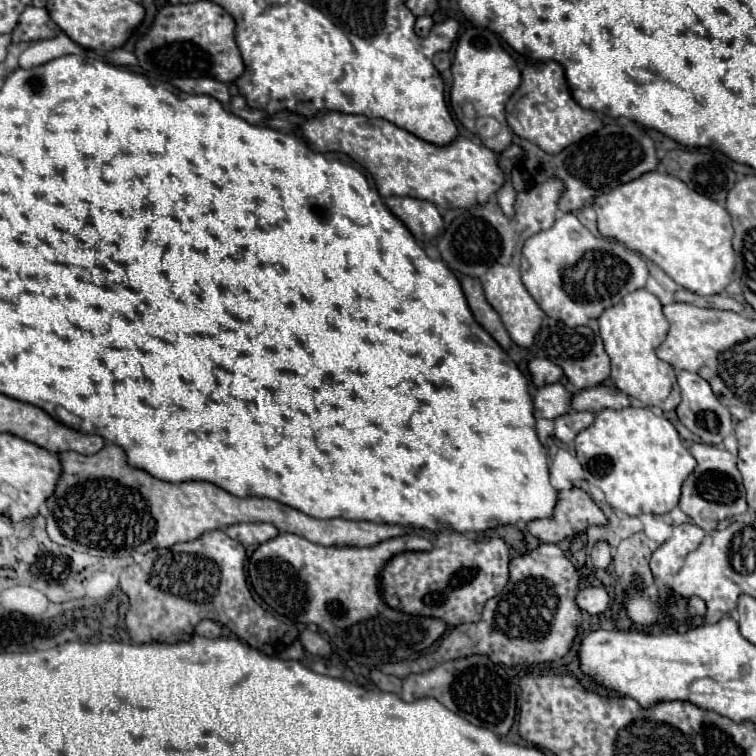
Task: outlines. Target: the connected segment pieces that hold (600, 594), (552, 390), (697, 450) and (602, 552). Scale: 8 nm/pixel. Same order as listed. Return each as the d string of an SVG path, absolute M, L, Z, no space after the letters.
M586 587L578 593L576 603L582 611L588 611L592 615L600 615L608 609L610 603L610 595L604 587Z
M562 383L546 385L536 391L532 397L534 401L534 415L536 419L556 419L560 415L566 415L570 411L570 397L574 397L572 391L568 391Z
M694 443L690 447L690 453L698 461L698 465L682 485L680 509L688 517L692 517L698 527L706 531L714 529L716 523L722 519L730 519L744 513L748 505L746 505L746 491L742 485L742 477L736 469L736 457L724 447L706 445L706 443Z
M596 543L590 557L592 557L592 565L596 569L606 569L612 561L612 549L608 543Z

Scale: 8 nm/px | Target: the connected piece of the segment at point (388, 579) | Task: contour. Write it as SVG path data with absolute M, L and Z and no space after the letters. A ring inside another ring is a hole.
M440 531L436 535L432 551L398 553L384 565L384 569L380 571L382 599L388 607L396 611L402 611L408 615L420 615L420 617L434 617L434 619L444 621L448 627L474 623L480 619L484 603L506 587L508 563L510 563L510 547L502 537L480 537L472 533L462 535L456 531Z

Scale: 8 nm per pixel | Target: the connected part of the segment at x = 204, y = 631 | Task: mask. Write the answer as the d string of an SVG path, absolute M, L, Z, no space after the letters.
M210 619L202 621L195 629L195 634L202 635L202 637L208 637L208 639L216 639L216 637L220 637L220 633L222 633L222 627L220 627L218 623L210 621Z

